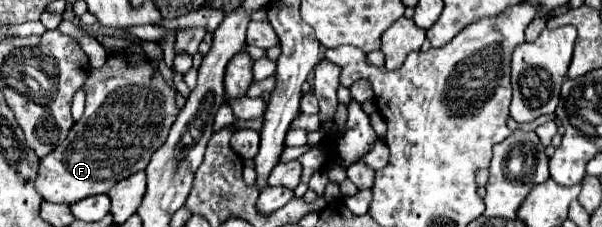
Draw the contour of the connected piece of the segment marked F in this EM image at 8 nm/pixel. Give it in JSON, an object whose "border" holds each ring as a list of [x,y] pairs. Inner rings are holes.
{"border":[[[113,53],[107,57],[105,65],[99,69],[91,69],[89,79],[83,83],[85,91],[85,113],[83,117],[71,127],[67,139],[55,147],[53,153],[45,155],[39,165],[35,189],[45,201],[51,203],[65,203],[73,205],[79,199],[89,195],[107,193],[113,183],[127,179],[129,175],[143,171],[151,159],[151,155],[165,143],[169,127],[177,117],[177,91],[163,79],[159,71],[153,71],[153,63],[141,61],[131,65],[127,53]]]}

